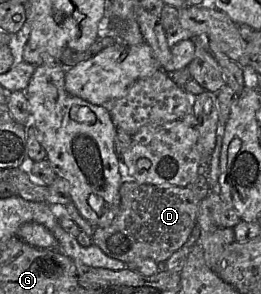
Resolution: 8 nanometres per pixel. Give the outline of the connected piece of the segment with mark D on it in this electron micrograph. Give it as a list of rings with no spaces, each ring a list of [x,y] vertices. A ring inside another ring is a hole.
[[[125,181],[120,188],[119,210],[110,225],[95,227],[93,243],[126,265],[143,259],[165,263],[188,240],[197,222],[200,201],[190,187],[159,187]]]

